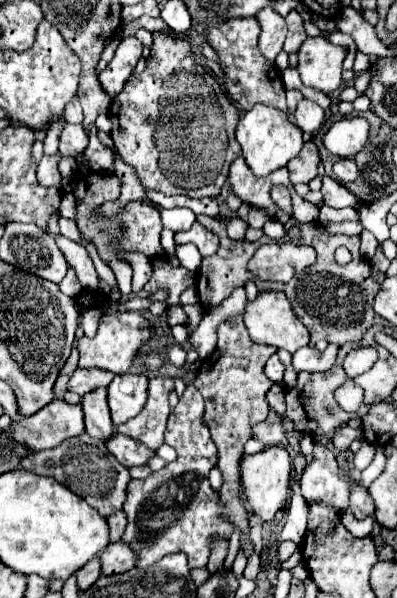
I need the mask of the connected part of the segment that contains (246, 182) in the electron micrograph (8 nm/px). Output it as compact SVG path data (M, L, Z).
M239 156L233 164L231 164L231 170L229 170L229 182L233 186L233 192L243 200L247 202L249 206L255 206L255 208L261 208L265 210L271 218L279 220L279 222L287 222L289 218L297 218L301 222L301 216L297 216L297 200L301 202L301 198L295 194L293 198L293 212L287 214L283 212L281 208L277 208L277 204L271 200L271 188L277 186L277 184L283 184L287 186L289 190L293 188L293 184L289 182L289 170L287 168L281 168L281 170L275 170L273 174L265 176L265 178L259 178L251 172L251 168L245 164L245 158Z

